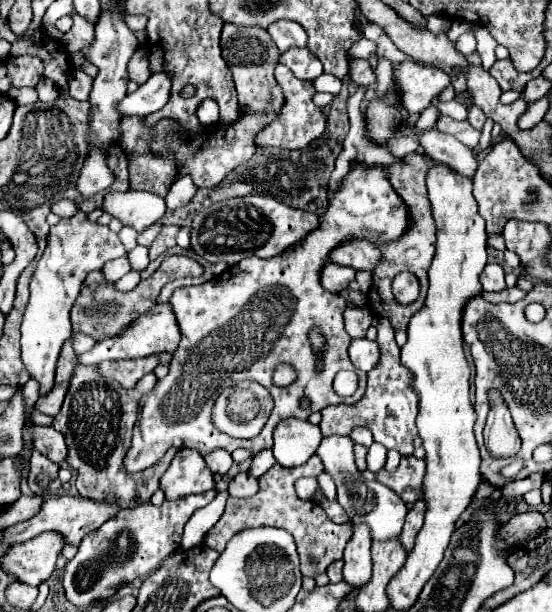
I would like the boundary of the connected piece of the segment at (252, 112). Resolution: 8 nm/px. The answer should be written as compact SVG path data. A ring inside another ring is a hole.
M230 23L222 27L220 45L222 57L228 63L236 83L240 107L244 107L244 119L240 119L236 127L206 127L200 137L196 137L194 141L186 141L178 133L178 125L170 119L164 119L160 125L156 125L156 129L148 131L142 125L140 117L124 117L120 147L130 157L132 189L146 189L158 193L160 197L166 197L168 191L156 189L170 189L170 185L182 175L190 175L198 187L216 187L228 175L228 171L242 165L254 155L254 137L258 135L258 131L264 129L264 125L268 125L276 117L280 105L284 105L284 95L274 79L274 67L278 65L280 51L264 29L236 27Z

